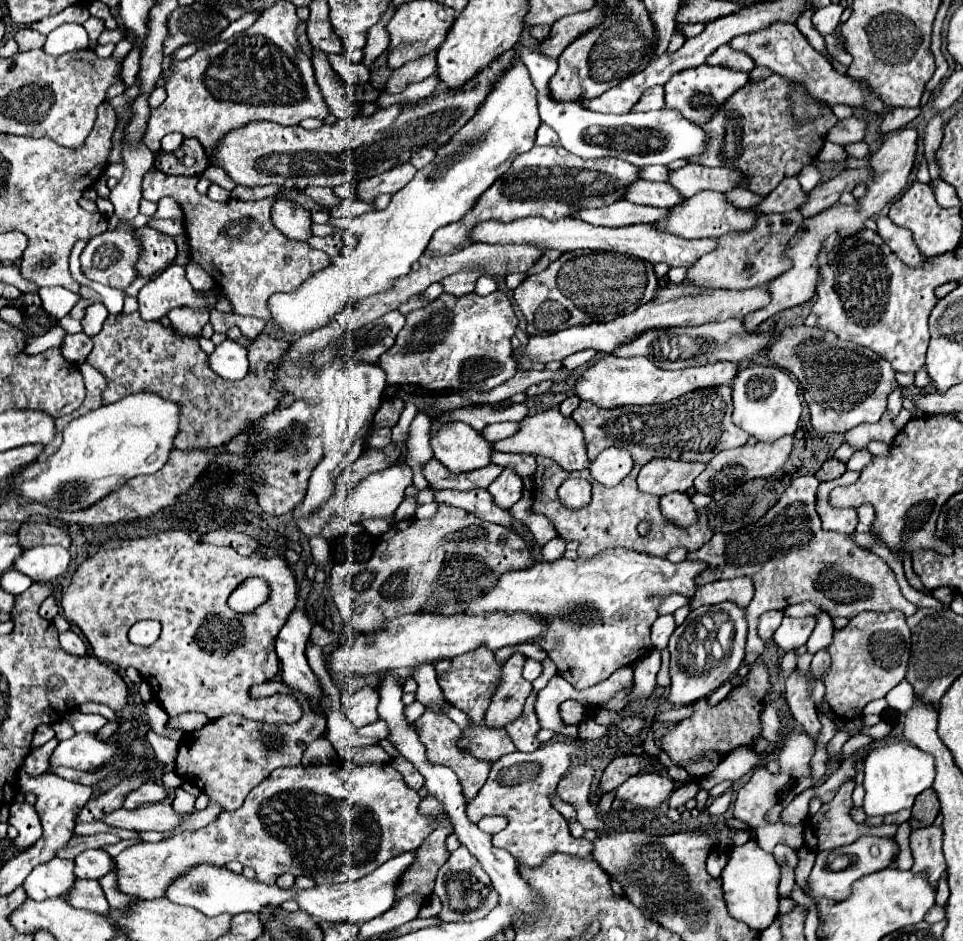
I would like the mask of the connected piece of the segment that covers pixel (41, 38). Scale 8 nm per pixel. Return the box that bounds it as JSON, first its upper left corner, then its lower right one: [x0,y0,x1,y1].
[13,29,45,53]

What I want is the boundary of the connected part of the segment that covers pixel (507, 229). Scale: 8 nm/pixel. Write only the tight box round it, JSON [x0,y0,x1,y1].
[469,217,715,269]

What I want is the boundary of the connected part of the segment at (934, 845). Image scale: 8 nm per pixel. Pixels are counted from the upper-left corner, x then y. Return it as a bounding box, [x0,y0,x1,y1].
[911,827,945,887]

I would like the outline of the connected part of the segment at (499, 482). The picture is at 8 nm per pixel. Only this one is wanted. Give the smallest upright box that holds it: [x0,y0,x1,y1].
[489,467,523,509]

